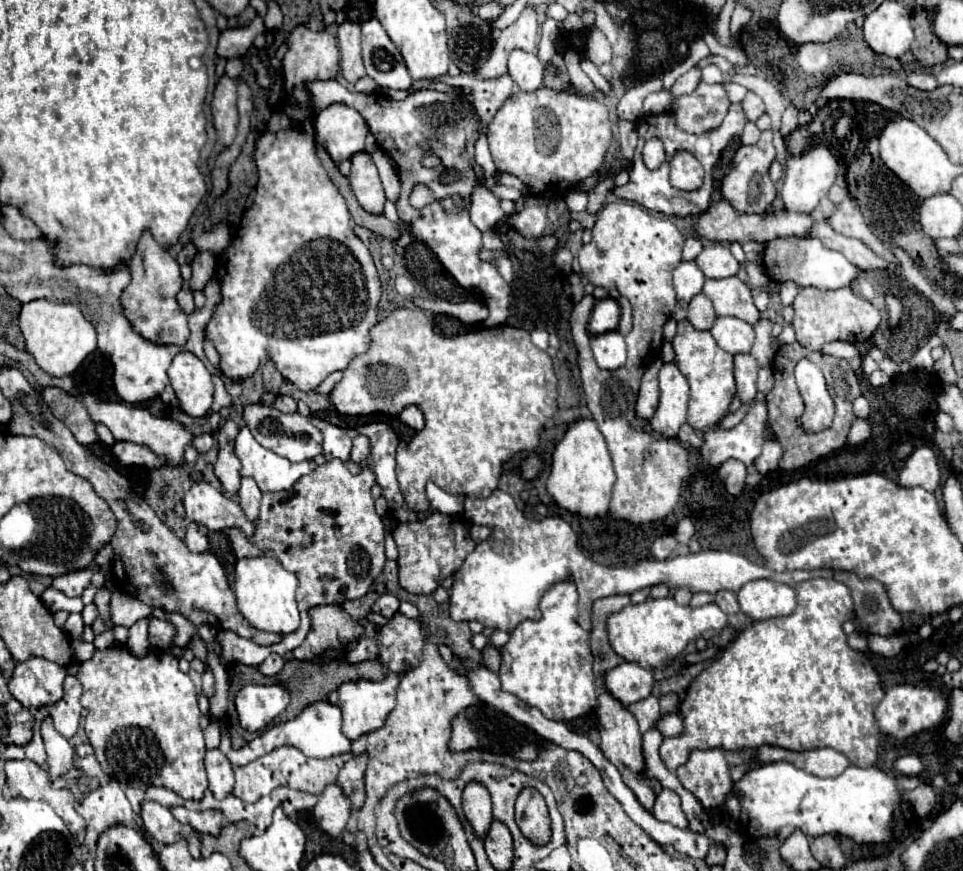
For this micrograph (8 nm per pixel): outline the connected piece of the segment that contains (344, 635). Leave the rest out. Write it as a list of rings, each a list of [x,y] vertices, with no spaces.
[[[337,604],[315,606],[309,610],[309,616],[313,622],[311,630],[305,642],[293,650],[297,660],[315,660],[327,650],[343,650],[363,634],[363,626],[351,620],[351,616]]]

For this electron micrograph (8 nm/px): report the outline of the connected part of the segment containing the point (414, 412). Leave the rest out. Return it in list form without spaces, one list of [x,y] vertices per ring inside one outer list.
[[[417,406],[405,408],[405,410],[399,414],[399,420],[401,420],[403,424],[407,424],[409,428],[413,428],[415,432],[421,432],[421,430],[423,430],[423,414],[421,414],[421,410],[419,410]]]

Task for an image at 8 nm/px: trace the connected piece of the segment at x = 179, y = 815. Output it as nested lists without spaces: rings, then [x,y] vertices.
[[[177,806],[177,808],[171,808],[173,816],[181,822],[181,824],[189,824],[193,826],[199,834],[211,834],[211,836],[217,836],[223,826],[225,826],[225,816],[221,810],[205,810],[205,812],[193,812],[193,810],[187,810],[183,806]]]

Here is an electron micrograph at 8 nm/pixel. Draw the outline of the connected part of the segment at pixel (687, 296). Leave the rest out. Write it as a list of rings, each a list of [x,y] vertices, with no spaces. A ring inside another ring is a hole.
[[[683,260],[673,270],[673,284],[675,284],[675,292],[677,292],[677,308],[673,312],[675,320],[685,318],[687,304],[695,294],[701,292],[703,282],[705,282],[705,274],[701,274],[701,268],[697,266],[695,260],[689,260],[689,262]]]

